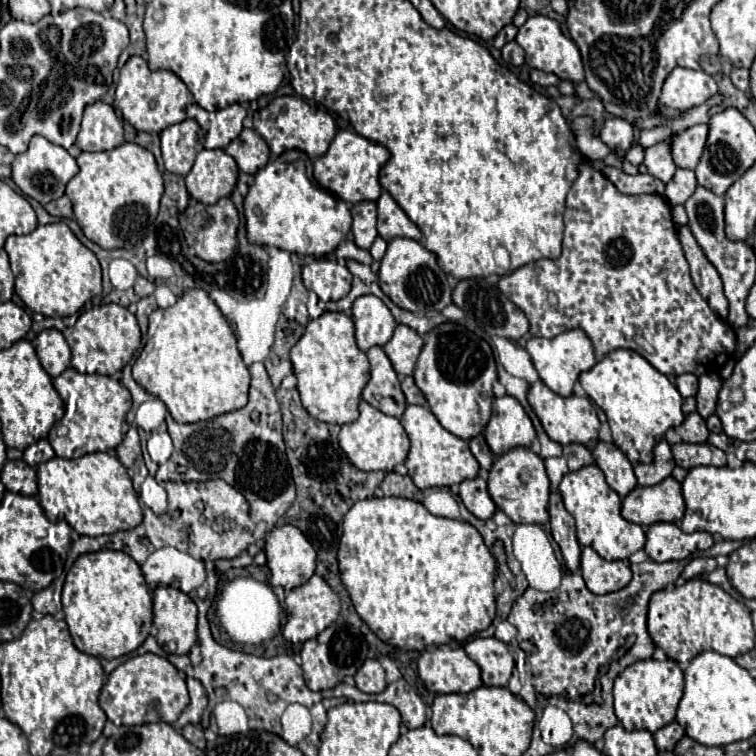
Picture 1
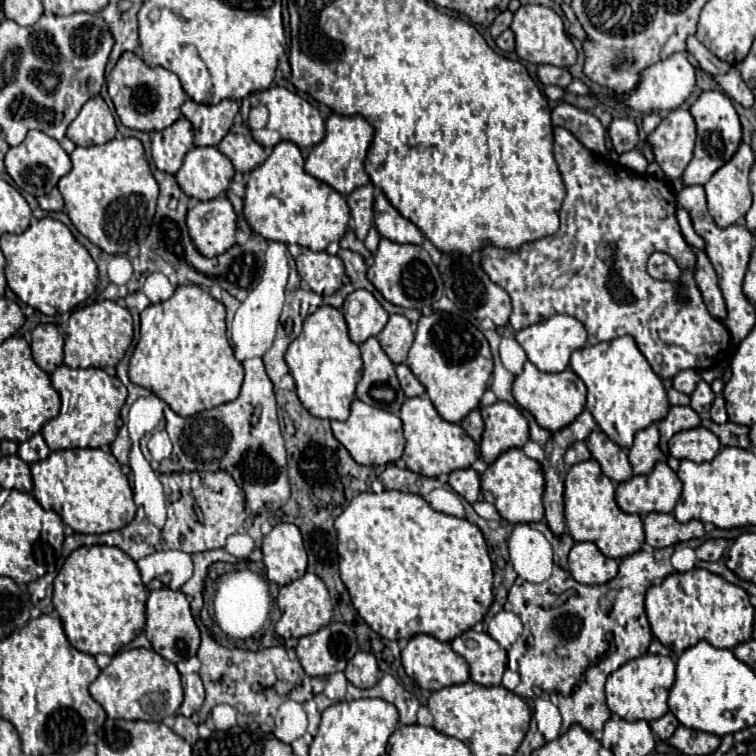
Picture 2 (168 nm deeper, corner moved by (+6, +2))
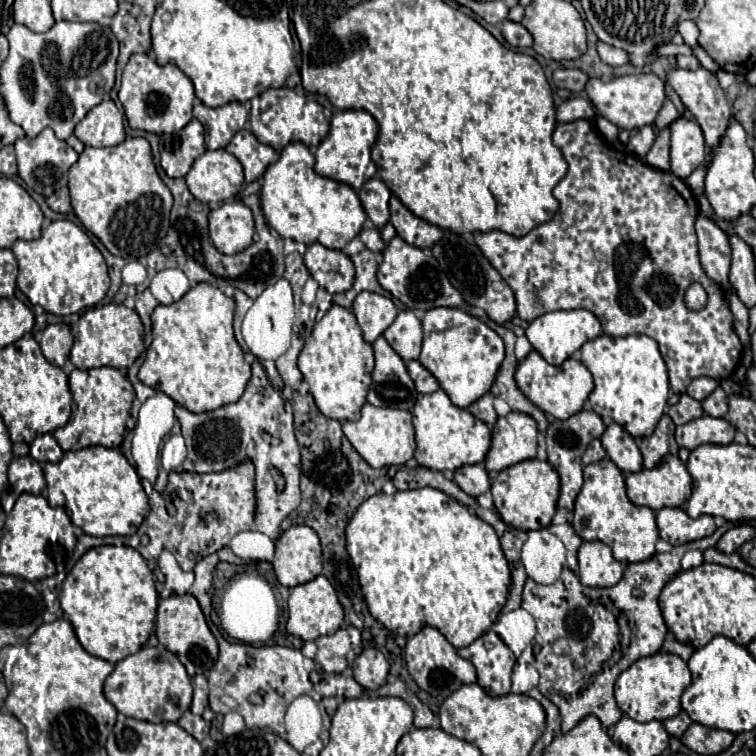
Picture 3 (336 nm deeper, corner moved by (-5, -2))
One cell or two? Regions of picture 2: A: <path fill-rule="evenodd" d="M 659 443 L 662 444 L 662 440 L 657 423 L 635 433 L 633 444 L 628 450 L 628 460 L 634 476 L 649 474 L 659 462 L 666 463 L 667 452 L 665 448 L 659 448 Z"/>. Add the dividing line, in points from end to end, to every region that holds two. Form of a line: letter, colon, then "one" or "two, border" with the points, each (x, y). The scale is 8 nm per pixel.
A: one

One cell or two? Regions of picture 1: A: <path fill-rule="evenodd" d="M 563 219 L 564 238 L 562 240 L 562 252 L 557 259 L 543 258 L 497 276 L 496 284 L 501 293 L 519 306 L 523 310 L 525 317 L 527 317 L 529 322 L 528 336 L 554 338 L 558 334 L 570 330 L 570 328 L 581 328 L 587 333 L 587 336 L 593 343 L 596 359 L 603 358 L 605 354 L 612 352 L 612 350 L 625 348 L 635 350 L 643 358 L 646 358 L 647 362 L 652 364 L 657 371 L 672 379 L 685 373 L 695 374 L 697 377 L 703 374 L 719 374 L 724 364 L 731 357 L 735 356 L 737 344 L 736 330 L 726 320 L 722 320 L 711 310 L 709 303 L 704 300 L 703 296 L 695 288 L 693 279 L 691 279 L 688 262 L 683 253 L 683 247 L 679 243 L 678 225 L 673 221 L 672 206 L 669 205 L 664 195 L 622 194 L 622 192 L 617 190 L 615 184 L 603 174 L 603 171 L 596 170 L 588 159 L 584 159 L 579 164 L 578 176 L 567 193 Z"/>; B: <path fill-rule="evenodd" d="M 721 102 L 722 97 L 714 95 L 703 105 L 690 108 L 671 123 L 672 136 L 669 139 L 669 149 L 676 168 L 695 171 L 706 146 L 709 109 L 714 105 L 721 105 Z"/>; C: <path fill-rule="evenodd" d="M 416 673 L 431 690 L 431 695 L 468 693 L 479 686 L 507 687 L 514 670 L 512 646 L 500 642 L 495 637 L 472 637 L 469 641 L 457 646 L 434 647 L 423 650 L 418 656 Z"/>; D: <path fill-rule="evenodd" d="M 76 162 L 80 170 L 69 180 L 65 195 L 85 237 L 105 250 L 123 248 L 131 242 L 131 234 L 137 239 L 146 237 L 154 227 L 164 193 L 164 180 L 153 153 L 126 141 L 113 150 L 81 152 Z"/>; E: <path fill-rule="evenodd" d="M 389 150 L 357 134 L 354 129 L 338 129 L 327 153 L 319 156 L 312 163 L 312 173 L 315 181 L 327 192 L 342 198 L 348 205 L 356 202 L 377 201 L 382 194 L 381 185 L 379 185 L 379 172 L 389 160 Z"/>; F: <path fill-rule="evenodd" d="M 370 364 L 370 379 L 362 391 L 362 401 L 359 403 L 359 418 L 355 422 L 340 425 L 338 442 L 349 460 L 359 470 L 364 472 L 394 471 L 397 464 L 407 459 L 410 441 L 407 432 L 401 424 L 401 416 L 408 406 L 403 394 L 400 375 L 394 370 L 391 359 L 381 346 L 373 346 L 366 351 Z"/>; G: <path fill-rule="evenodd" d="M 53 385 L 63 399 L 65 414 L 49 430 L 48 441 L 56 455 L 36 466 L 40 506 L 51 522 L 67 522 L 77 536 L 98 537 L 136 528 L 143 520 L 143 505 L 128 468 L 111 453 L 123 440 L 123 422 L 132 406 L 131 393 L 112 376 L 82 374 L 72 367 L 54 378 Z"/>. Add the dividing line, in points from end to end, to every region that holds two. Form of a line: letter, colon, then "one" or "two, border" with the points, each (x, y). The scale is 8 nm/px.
A: one
B: two, border (707, 124), (702, 122), (694, 123), (678, 130), (672, 135)
C: two, border (462, 645), (466, 654), (479, 668), (480, 680), (483, 684)
D: one
E: one
F: two, border (362, 401), (367, 401), (388, 415), (400, 418)
G: two, border (110, 452), (85, 452), (79, 457), (73, 458), (55, 455)

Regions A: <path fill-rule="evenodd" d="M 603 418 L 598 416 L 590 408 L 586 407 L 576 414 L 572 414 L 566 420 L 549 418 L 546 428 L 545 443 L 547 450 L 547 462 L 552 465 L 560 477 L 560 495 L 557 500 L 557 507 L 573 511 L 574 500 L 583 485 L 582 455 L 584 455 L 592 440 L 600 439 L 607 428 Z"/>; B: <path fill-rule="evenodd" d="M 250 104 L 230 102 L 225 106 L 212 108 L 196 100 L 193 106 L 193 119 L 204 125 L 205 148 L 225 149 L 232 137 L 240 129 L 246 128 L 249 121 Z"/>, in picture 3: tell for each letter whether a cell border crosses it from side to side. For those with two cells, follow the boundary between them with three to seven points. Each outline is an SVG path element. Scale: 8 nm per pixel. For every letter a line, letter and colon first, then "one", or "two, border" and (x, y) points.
A: one
B: one

